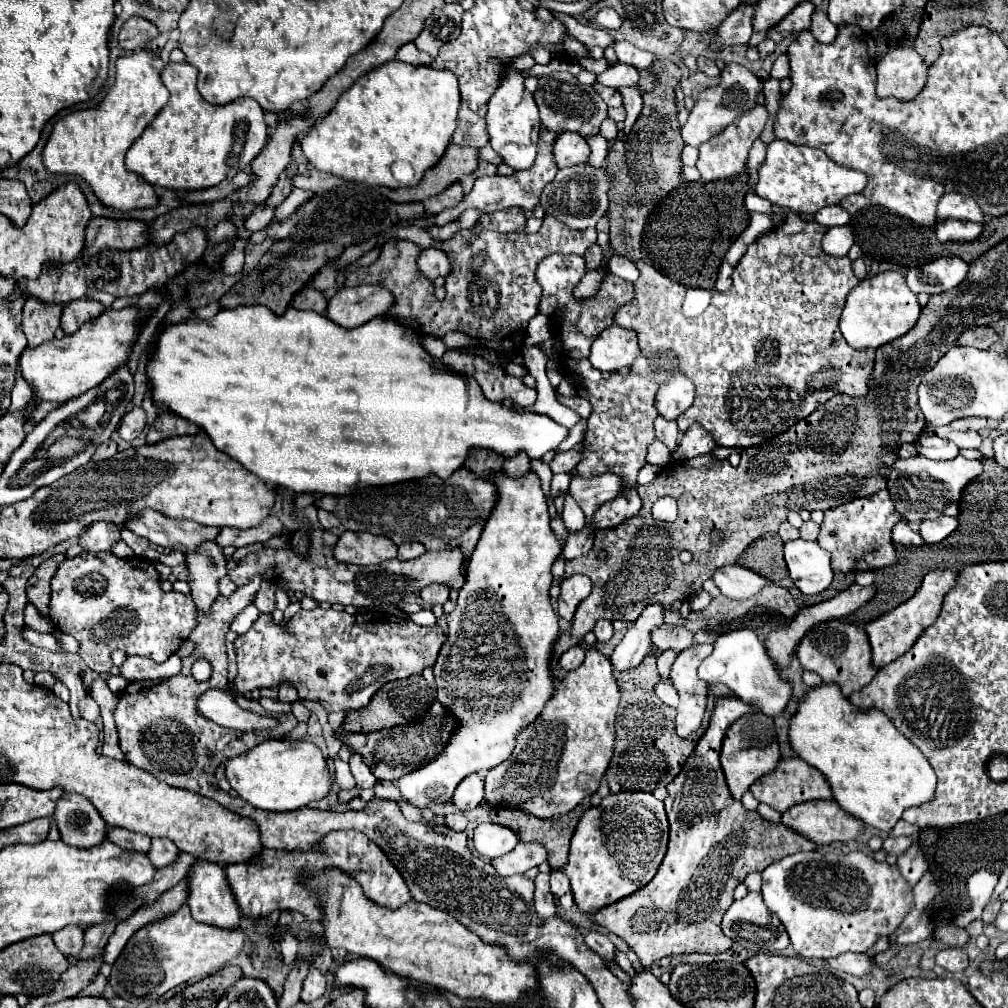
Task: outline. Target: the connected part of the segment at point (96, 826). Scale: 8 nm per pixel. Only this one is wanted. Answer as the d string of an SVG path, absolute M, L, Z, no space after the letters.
M64 793L56 805L54 821L60 827L62 841L68 845L94 847L106 839L104 819L82 795Z

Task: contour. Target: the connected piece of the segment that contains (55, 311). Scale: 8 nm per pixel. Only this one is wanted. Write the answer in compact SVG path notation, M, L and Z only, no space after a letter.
M26 299L22 309L22 329L28 339L28 347L38 347L54 339L56 329L60 327L60 305L46 305L38 299Z

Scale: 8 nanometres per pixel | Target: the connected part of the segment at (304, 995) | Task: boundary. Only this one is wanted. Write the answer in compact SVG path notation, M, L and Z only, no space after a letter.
M312 967L310 973L308 973L308 977L304 979L304 987L302 987L300 999L302 999L304 1003L310 1003L310 1001L322 997L324 991L326 991L326 977L324 977L318 969Z

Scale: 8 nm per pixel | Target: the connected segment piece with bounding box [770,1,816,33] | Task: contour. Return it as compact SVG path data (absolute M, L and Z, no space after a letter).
M804 1L800 5L796 5L794 11L790 11L780 23L776 23L776 27L772 27L770 31L780 31L780 33L798 33L802 29L810 27L810 15L814 13L814 5L810 1Z

